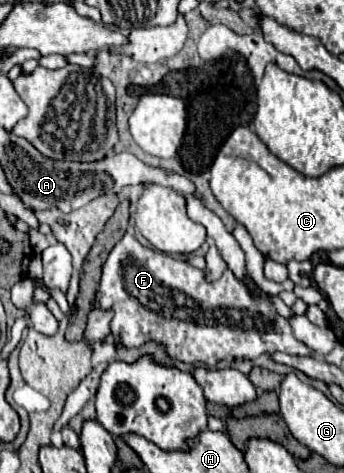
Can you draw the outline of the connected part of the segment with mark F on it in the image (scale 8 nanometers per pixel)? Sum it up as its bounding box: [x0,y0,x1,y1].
[99,233,313,367]

